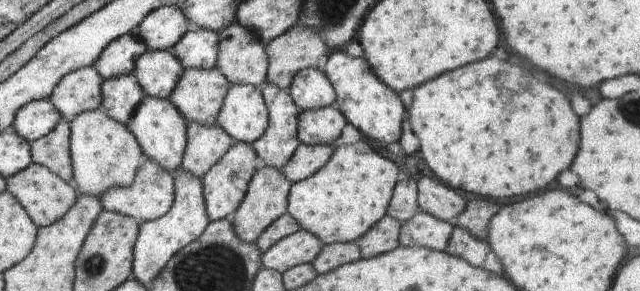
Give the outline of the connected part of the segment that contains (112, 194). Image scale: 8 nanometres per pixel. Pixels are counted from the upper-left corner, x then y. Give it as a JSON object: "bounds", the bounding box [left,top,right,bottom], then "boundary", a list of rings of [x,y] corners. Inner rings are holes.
{"bounds":[100,156,175,223],"boundary":[[[143,156],[136,172],[134,183],[130,187],[114,187],[100,197],[103,209],[132,216],[139,223],[162,217],[172,207],[175,200],[174,178],[162,169],[156,161]]]}

